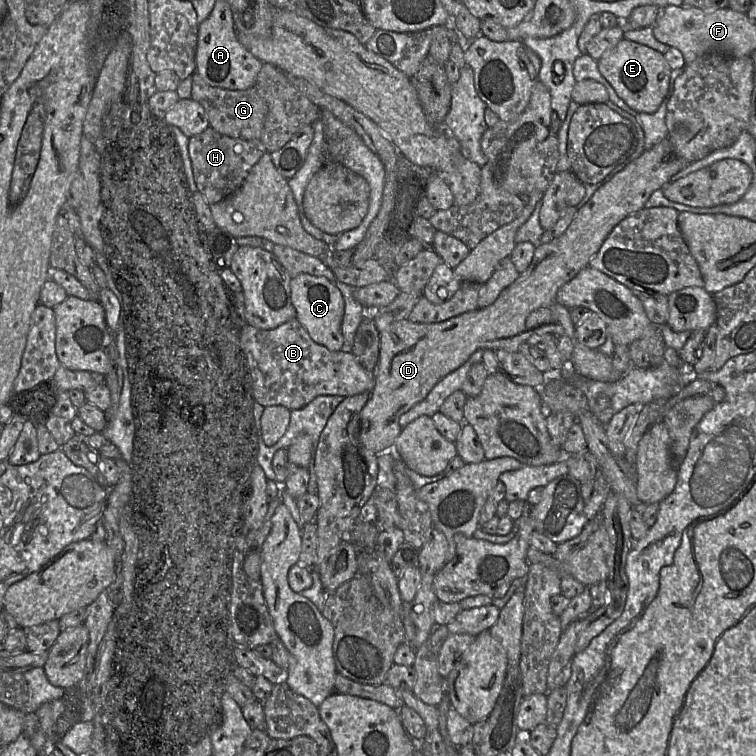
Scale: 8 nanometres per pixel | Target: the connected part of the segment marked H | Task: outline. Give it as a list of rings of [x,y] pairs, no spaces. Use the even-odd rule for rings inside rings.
[[[212,127],[189,138],[189,156],[195,185],[205,201],[212,205],[236,191],[252,167],[267,153],[261,140],[245,140],[220,134]]]

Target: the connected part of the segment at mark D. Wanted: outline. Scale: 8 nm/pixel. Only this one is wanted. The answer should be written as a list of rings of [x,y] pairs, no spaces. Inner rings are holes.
[[[668,139],[646,149],[641,156],[628,163],[610,181],[601,186],[590,200],[578,209],[575,218],[563,235],[550,243],[541,243],[536,247],[529,267],[505,288],[491,305],[438,323],[398,320],[380,331],[380,353],[374,369],[374,387],[360,416],[360,435],[364,445],[375,453],[393,447],[403,429],[399,423],[400,416],[421,402],[442,378],[467,362],[474,352],[479,349],[504,349],[509,352],[519,352],[520,345],[526,342],[531,335],[548,333],[556,338],[562,335],[570,337],[574,342],[574,350],[568,366],[571,366],[579,375],[592,380],[602,382],[619,380],[623,375],[614,369],[612,356],[603,354],[599,349],[591,349],[577,340],[576,325],[571,319],[570,309],[558,303],[556,295],[564,284],[573,279],[583,268],[589,266],[591,258],[599,251],[604,240],[618,223],[644,208],[645,202],[654,191],[670,183],[671,177],[689,164],[675,154]]]

